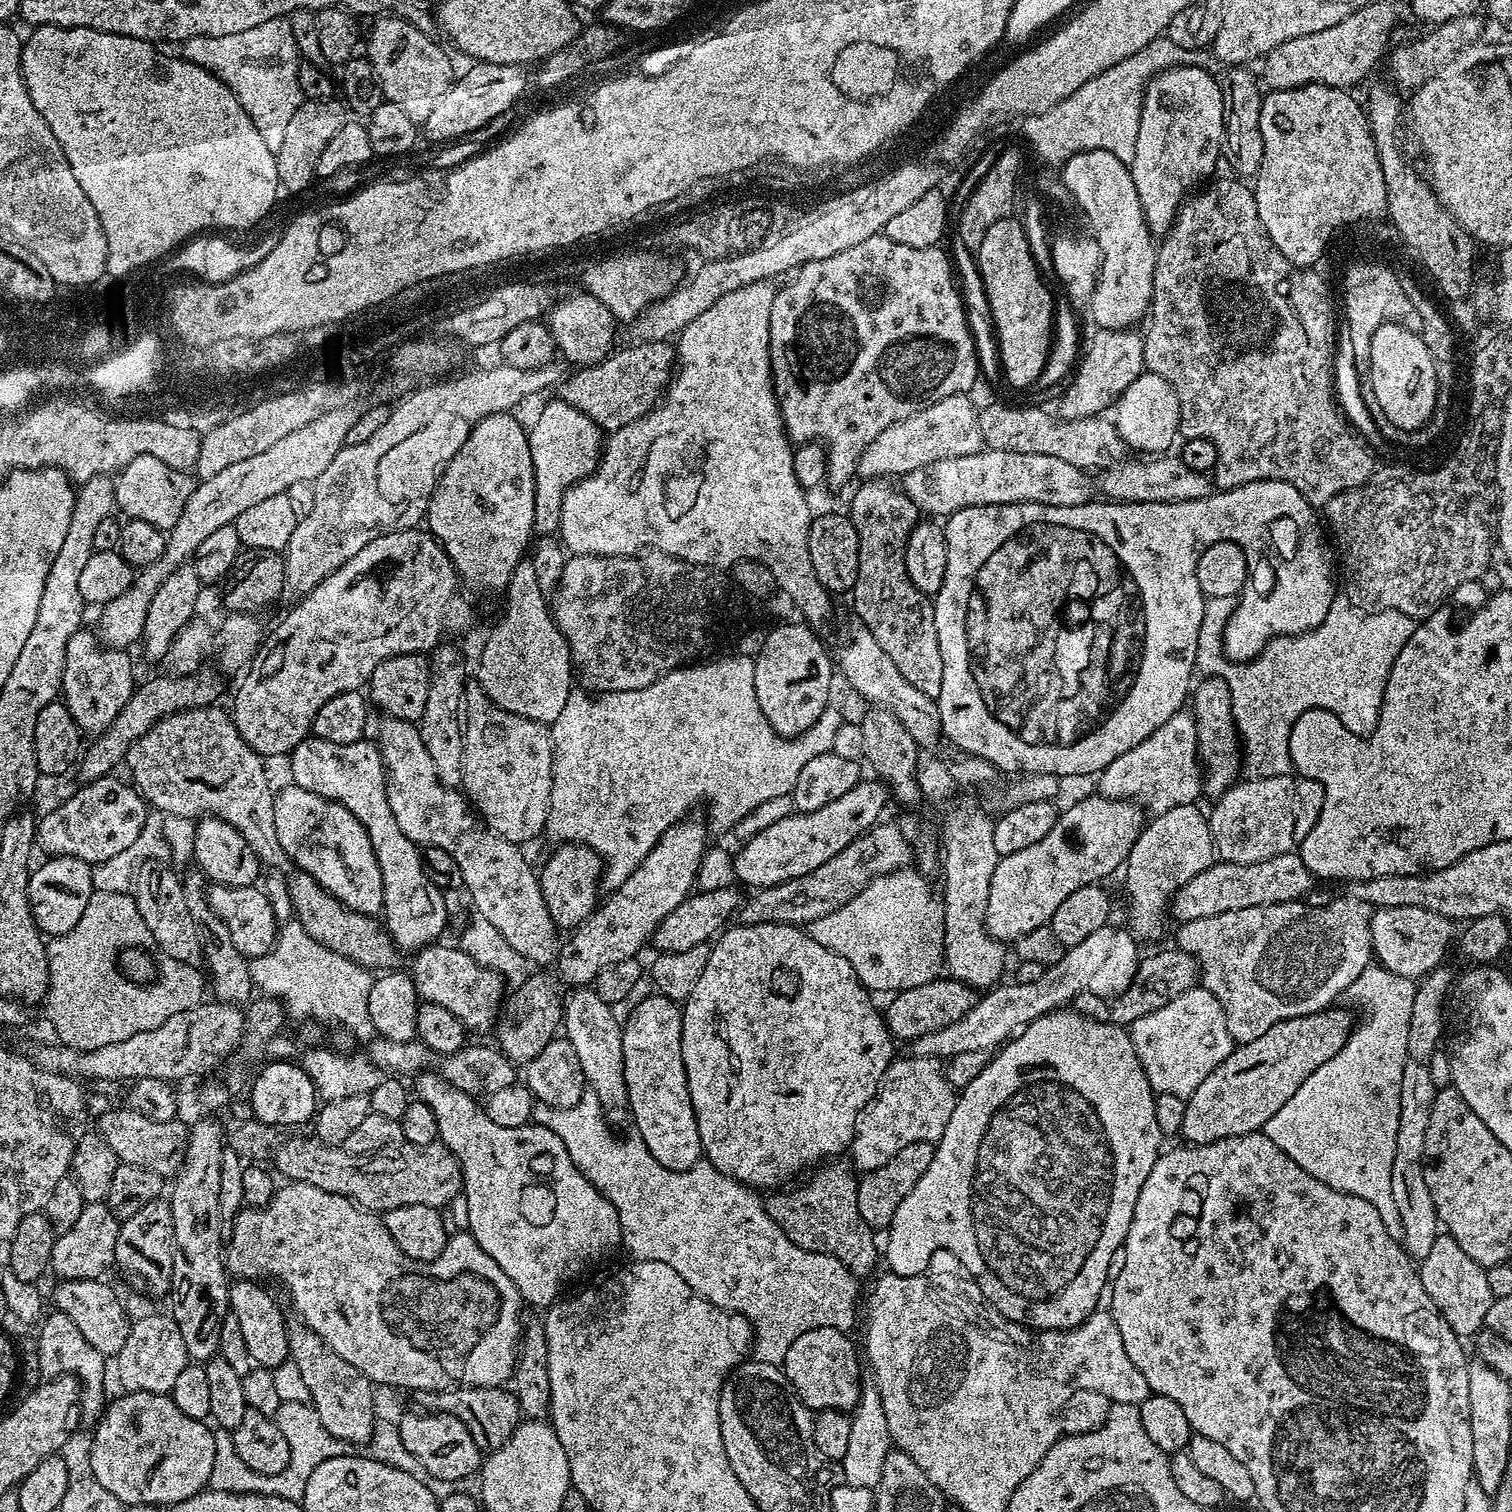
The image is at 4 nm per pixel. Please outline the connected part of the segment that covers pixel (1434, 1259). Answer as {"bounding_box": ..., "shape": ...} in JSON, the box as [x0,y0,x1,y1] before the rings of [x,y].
{"bounding_box":[1418,1234,1493,1338],"shape":[[[1441,1234],[1436,1237],[1430,1254],[1419,1261],[1418,1271],[1426,1294],[1430,1294],[1430,1302],[1438,1306],[1442,1318],[1450,1322],[1450,1330],[1454,1330],[1456,1336],[1472,1338],[1485,1327],[1486,1314],[1493,1302],[1490,1285],[1486,1282],[1486,1269],[1474,1262],[1474,1258],[1469,1258],[1452,1236]]]}

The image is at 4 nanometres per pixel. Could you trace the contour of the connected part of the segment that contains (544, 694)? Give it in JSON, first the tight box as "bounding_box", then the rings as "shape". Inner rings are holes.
{"bounding_box":[475,559,574,726],"shape":[[[531,559],[521,560],[510,574],[508,587],[502,596],[508,601],[504,604],[504,613],[496,624],[496,629],[484,640],[484,649],[480,652],[480,665],[476,668],[475,683],[483,692],[488,693],[500,708],[511,709],[519,698],[520,692],[540,692],[541,724],[550,726],[562,714],[566,698],[574,691],[574,669],[572,655],[556,619],[552,617],[549,597],[538,586]]]}

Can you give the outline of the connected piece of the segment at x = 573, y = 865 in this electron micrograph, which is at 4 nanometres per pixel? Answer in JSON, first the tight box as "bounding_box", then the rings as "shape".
{"bounding_box":[539,842,604,930],"shape":[[[564,842],[557,848],[560,849],[544,865],[539,865],[540,889],[550,910],[550,918],[556,923],[557,929],[574,930],[596,908],[601,895],[604,862],[586,844]]]}

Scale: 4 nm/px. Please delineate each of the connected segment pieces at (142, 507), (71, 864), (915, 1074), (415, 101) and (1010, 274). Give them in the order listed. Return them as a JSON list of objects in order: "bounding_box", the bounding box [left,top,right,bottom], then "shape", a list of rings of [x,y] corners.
[{"bounding_box":[115,454,194,530],"shape":[[[142,454],[121,468],[115,482],[116,508],[124,511],[127,519],[150,522],[150,526],[161,530],[171,530],[176,525],[182,506],[186,506],[186,498],[190,498],[194,487],[193,477],[188,472],[174,470],[174,466],[166,466],[162,458],[150,454]]]},{"bounding_box":[28,856,94,938],"shape":[[[57,856],[55,858],[45,859],[45,864],[40,869],[33,871],[28,878],[28,900],[32,903],[32,916],[36,919],[36,926],[45,937],[55,938],[64,936],[86,914],[88,903],[94,891],[92,887],[93,865],[87,864],[82,858],[77,856]]]},{"bounding_box":[850,1056,958,1173],"shape":[[[905,1056],[905,1060],[893,1059],[876,1097],[860,1113],[860,1119],[856,1122],[850,1160],[861,1173],[886,1166],[898,1150],[914,1146],[914,1142],[935,1145],[946,1130],[946,1122],[950,1122],[950,1114],[954,1114],[958,1092],[944,1077],[941,1061],[929,1056]]]},{"bounding_box":[366,16,454,125],"shape":[[[382,16],[375,21],[372,33],[367,33],[368,52],[366,58],[374,66],[374,74],[378,74],[378,82],[384,91],[385,101],[389,104],[402,106],[410,118],[414,118],[416,125],[423,125],[426,118],[430,118],[434,111],[434,105],[446,94],[448,87],[454,82],[454,71],[452,72],[452,60],[439,48],[433,37],[422,34],[422,30],[414,30],[405,20],[399,20],[397,16]]]},{"bounding_box":[975,216,1054,388],"shape":[[[1007,216],[986,232],[986,238],[975,249],[980,267],[982,290],[990,302],[996,342],[1000,346],[1000,366],[1007,387],[1029,388],[1035,385],[1042,366],[1052,349],[1052,309],[1054,295],[1040,277],[1041,265],[1036,263],[1026,230],[1019,219]]]}]

